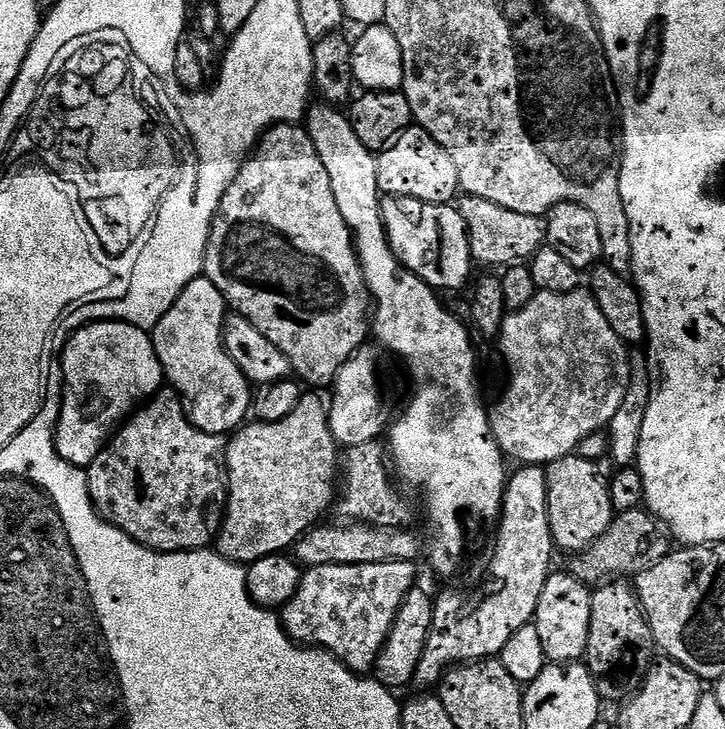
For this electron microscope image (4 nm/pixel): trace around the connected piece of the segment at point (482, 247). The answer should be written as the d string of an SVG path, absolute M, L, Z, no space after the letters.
M467 194L459 197L458 207L462 222L466 222L472 259L477 265L493 264L503 269L517 262L528 262L536 251L548 243L548 222L545 217L517 214L515 210L506 210L506 206L494 206L494 202L486 202L486 198L474 198Z

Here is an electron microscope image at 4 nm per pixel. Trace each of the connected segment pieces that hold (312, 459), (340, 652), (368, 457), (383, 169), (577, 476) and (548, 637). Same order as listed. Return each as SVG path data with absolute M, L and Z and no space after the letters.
M308 390L303 393L298 402L298 406L294 408L293 413L289 414L287 418L282 418L282 422L270 422L265 424L263 422L248 422L243 425L227 441L226 444L226 497L228 496L228 517L224 520L224 525L221 526L220 532L218 528L218 535L214 540L215 551L220 555L225 556L227 560L232 560L235 564L249 565L253 564L258 558L266 558L267 556L278 556L287 553L289 549L295 545L296 541L304 535L310 528L317 527L320 515L327 510L328 507L333 507L334 497L337 495L338 488L338 456L336 460L336 451L338 445L335 438L332 437L330 430L330 422L328 421L328 410L330 407L329 401L324 400L319 396L319 391Z
M391 560L381 564L351 564L350 566L318 566L301 575L294 598L282 609L282 623L289 638L301 646L315 646L332 653L357 674L375 669L376 659L396 621L398 610L410 589L417 587L417 565L410 560Z
M371 440L370 442L362 442L358 446L354 446L353 448L348 448L346 454L348 454L348 457L345 458L343 457L342 460L342 487L339 489L338 492L338 508L340 504L340 512L345 521L348 522L359 522L362 524L377 524L379 528L408 528L409 525L411 525L411 520L412 520L412 504L410 501L407 500L406 497L403 496L402 493L399 492L398 489L395 488L394 485L392 485L392 480L394 481L394 476L393 473L390 471L389 465L388 468L386 465L384 465L384 456L386 460L386 448L384 445L383 448L383 443L381 443L380 440Z
M419 126L407 128L385 152L376 156L378 186L384 196L405 196L418 198L427 204L452 204L460 192L458 170L454 161L426 130Z
M573 454L558 458L552 464L547 465L548 473L548 513L550 514L550 534L553 545L567 554L579 554L585 552L591 544L612 525L614 513L610 502L609 477L604 476L601 465L595 460L587 460L585 456Z
M556 570L546 578L534 617L538 638L542 638L545 661L553 664L574 664L587 657L592 594L593 589L577 576L573 576L571 571Z

